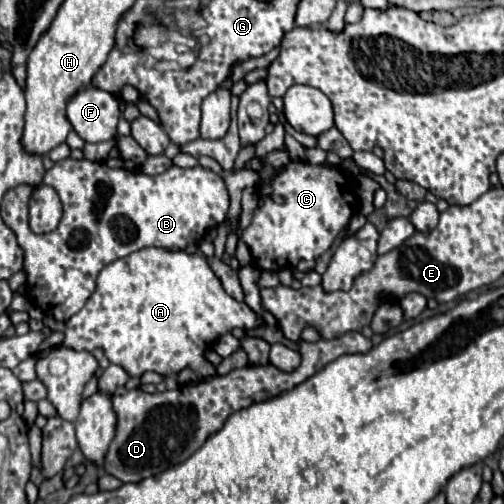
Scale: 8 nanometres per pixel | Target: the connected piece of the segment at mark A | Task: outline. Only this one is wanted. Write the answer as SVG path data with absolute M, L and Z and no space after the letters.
M150 246L132 252L130 256L124 256L116 262L110 262L100 270L94 294L88 298L84 308L66 322L66 338L62 346L88 352L92 352L94 348L102 348L106 358L112 364L124 368L130 376L140 376L148 370L162 376L172 376L184 368L192 368L192 372L200 380L210 380L212 376L216 376L216 368L206 360L204 352L214 344L218 336L238 326L240 314L236 306L246 306L246 302L236 302L224 292L222 282L212 272L208 260L202 254Z

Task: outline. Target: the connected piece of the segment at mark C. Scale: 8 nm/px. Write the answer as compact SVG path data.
M291 160L272 180L272 188L284 202L276 204L274 200L264 198L256 208L250 226L242 232L242 240L250 248L254 264L268 272L296 268L300 260L316 260L322 256L350 222L356 208L350 180L338 168L324 164L314 166L307 161Z

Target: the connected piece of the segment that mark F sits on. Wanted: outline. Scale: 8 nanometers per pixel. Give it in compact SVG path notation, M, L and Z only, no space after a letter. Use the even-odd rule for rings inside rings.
M86 88L68 102L66 118L84 142L104 142L116 136L120 106L112 94Z

